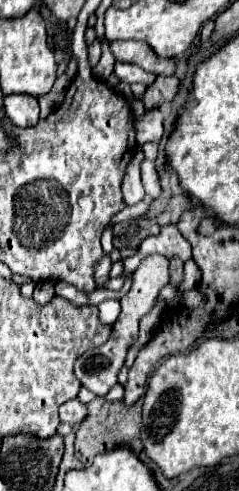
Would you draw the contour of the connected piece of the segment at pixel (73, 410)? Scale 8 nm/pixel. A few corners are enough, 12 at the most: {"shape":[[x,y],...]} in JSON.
{"shape":[[78,399],[60,407],[60,421],[72,427],[82,423],[88,409]]}

